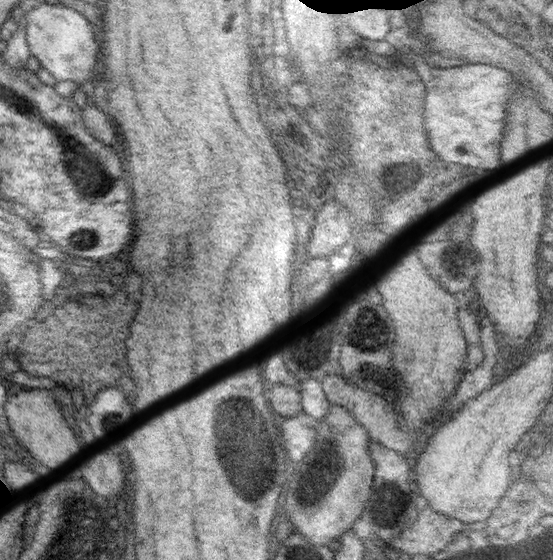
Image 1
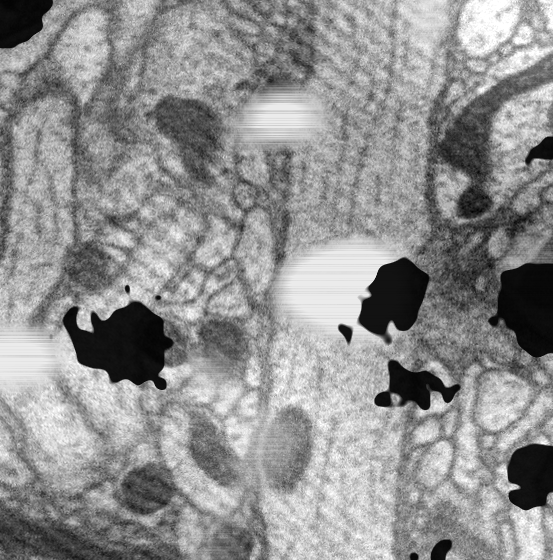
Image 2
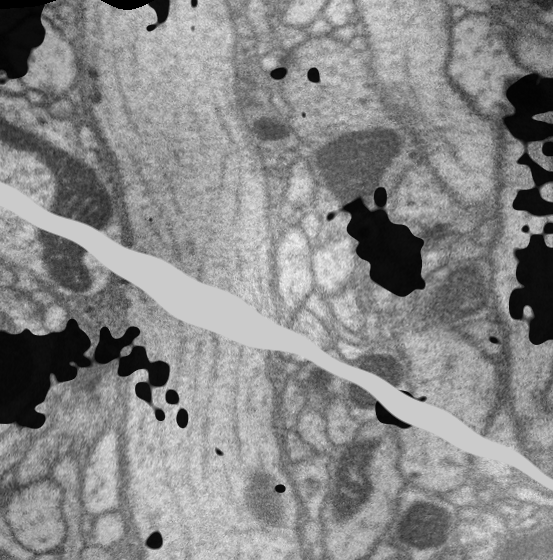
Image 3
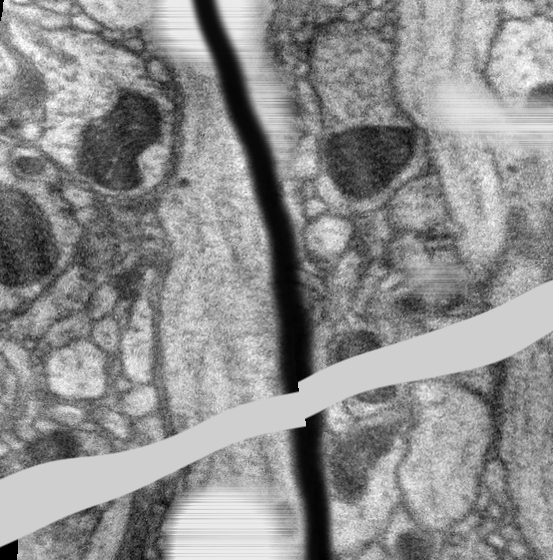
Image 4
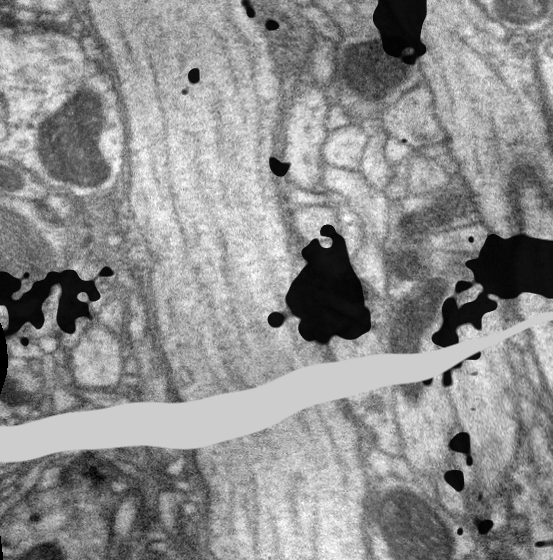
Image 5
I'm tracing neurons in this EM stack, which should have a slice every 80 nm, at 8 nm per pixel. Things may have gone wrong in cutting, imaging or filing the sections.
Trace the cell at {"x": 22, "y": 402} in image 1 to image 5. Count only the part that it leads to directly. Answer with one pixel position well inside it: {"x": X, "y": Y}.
{"x": 97, "y": 362}

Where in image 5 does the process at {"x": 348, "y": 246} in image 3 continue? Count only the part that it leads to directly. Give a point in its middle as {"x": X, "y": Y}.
{"x": 345, "y": 146}

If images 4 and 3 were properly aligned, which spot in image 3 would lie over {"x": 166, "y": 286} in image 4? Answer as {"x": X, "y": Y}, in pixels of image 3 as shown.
{"x": 131, "y": 380}

